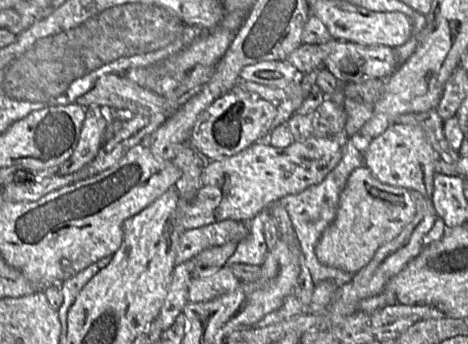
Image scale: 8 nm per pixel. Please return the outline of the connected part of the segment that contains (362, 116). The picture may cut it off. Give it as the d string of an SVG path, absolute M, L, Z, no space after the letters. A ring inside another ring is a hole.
M341 87L340 89L336 89L331 96L326 97L329 97L339 104L342 104L347 113L347 121L341 141L341 160L319 184L309 186L300 193L283 197L276 203L280 203L283 207L285 207L289 214L296 238L300 246L300 250L305 261L305 265L310 271L315 285L322 281L331 280L336 284L337 287L341 287L345 283L351 281L354 274L321 264L315 255L315 246L323 231L333 222L336 216L339 197L347 183L349 175L353 170L364 165L363 151L365 143L362 143L358 140L358 134L362 126L373 115L374 107L372 105L345 97Z

